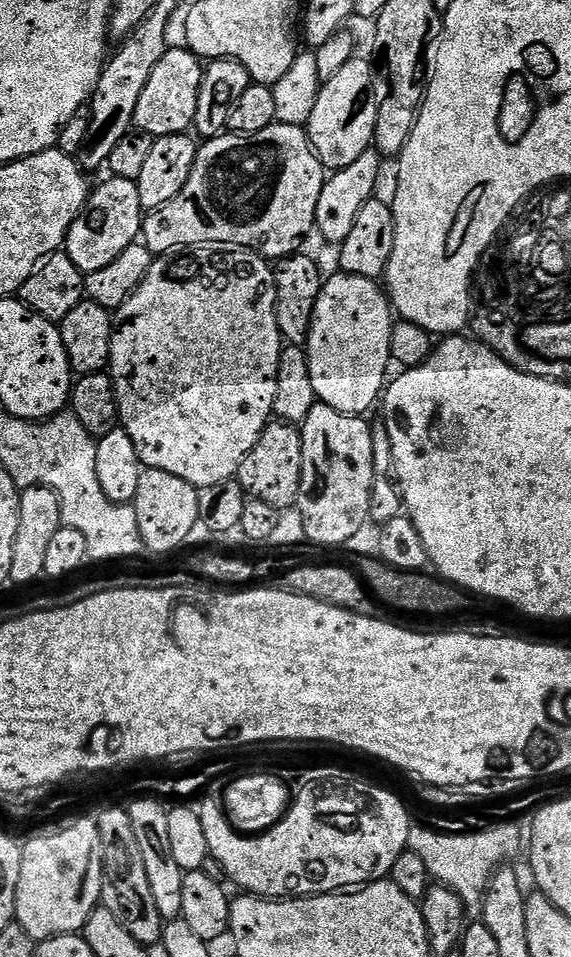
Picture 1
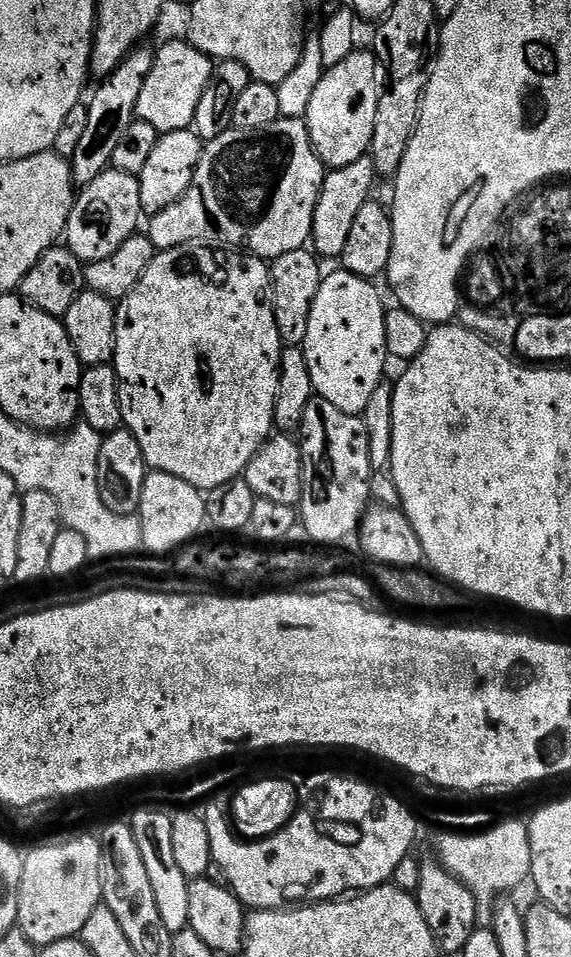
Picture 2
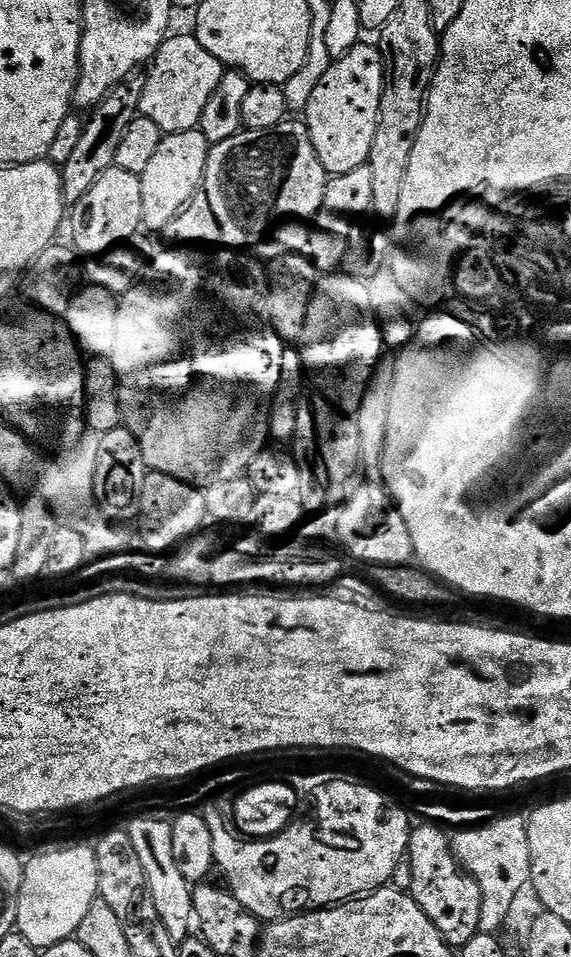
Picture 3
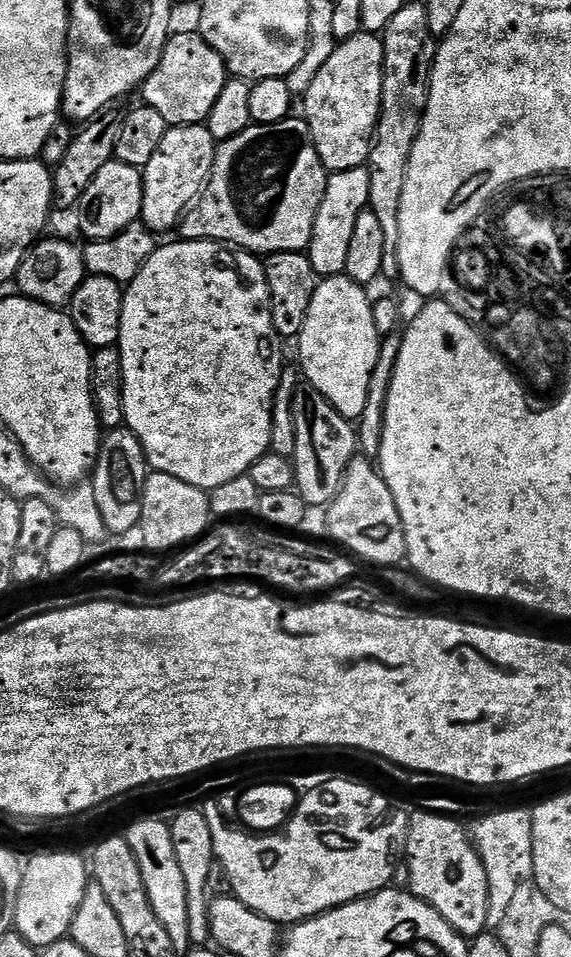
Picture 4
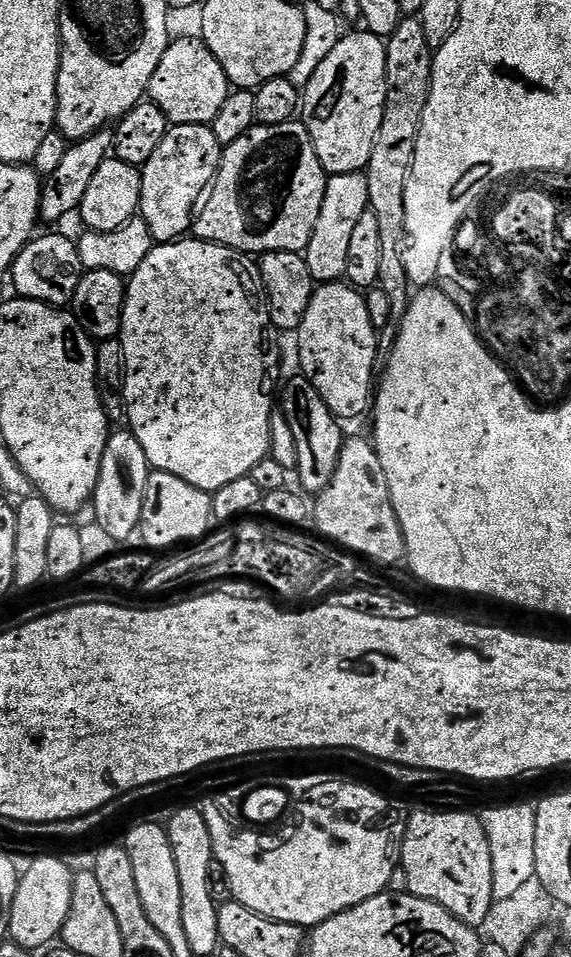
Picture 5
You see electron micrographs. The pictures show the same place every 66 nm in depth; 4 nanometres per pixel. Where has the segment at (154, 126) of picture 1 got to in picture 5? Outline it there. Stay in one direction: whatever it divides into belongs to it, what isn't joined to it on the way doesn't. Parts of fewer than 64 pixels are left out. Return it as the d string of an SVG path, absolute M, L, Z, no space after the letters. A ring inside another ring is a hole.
M178 39L169 43L166 54L162 56L162 61L158 64L154 77L151 78L148 96L151 103L159 106L171 125L209 125L217 116L231 91L232 85L228 81L228 75L225 74L221 63L209 50L203 39Z

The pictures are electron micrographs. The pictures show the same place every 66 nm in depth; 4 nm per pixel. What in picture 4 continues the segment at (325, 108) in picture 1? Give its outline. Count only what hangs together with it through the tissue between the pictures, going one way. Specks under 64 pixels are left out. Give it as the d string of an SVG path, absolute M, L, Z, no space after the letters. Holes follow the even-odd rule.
M360 31L357 36L337 43L334 54L326 61L326 66L318 70L318 78L310 82L310 90L302 97L304 103L303 119L308 122L318 158L329 173L363 168L372 153L372 142L376 135L376 124L380 120L382 106L382 82L384 81L384 42L379 35Z

